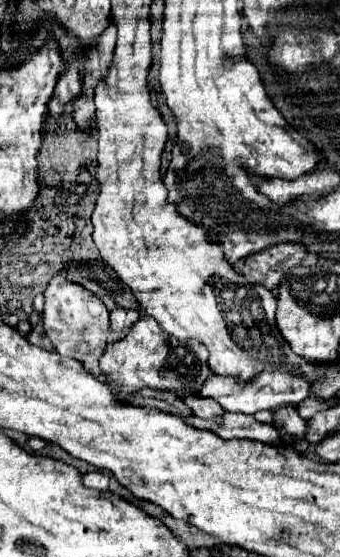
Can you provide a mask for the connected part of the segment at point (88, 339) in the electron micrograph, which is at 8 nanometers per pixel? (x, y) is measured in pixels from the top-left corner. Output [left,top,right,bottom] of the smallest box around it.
[42,272,108,382]

